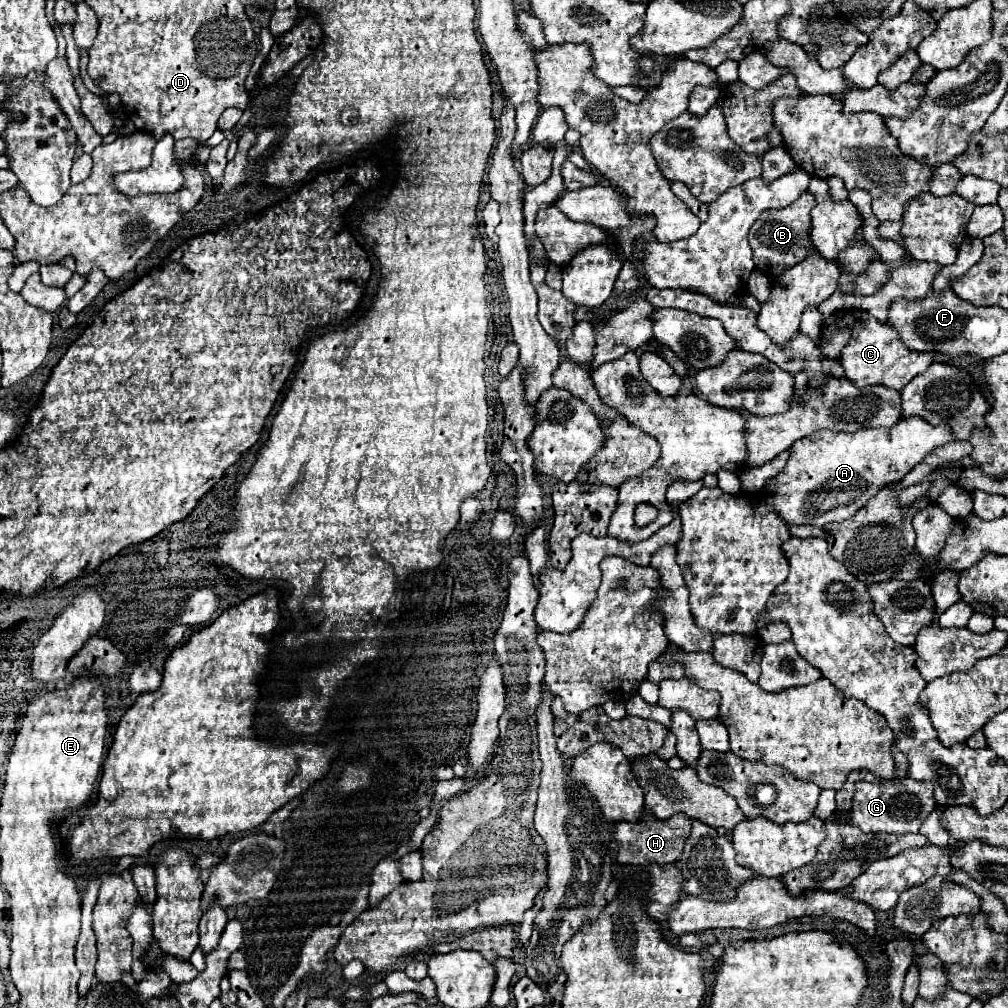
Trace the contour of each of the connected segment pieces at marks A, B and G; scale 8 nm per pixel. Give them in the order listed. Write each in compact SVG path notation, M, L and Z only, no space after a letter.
M916 416L902 418L892 428L868 428L868 430L856 430L856 432L820 430L792 444L786 468L764 484L760 496L766 496L768 492L774 496L774 510L786 520L788 526L794 526L794 524L824 526L828 522L840 522L856 514L872 496L876 496L880 488L900 482L916 464L922 462L922 458L928 452L932 452L936 446L950 440L954 440L950 426L946 424L930 426L928 422Z
M804 192L796 202L792 202L792 206L784 206L780 210L766 210L754 224L752 230L748 234L750 238L750 246L754 250L754 264L756 270L764 272L766 276L780 276L784 270L796 266L798 262L802 262L808 252L812 250L812 242L810 242L810 210L814 208L816 200L810 192Z
M896 778L886 780L882 784L870 784L870 782L856 782L856 794L852 798L852 808L848 812L848 818L854 826L858 826L864 832L890 832L890 834L908 834L918 832L924 818L936 808L936 802L932 798L932 784L930 782L918 782L912 778Z

